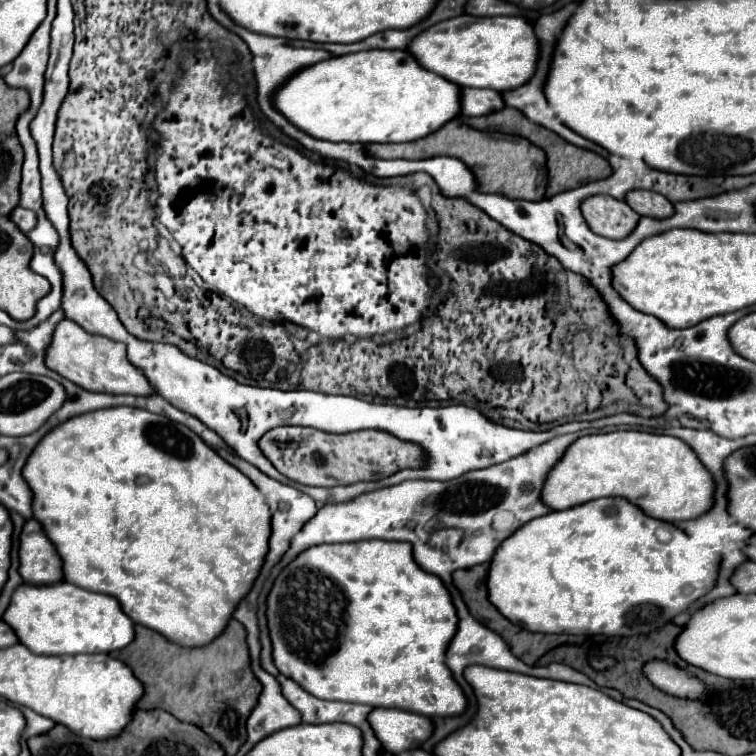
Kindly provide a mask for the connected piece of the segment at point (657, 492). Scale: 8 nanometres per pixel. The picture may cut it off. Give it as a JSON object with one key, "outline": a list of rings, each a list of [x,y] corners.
{"outline":[[[645,431],[585,435],[565,449],[545,479],[541,499],[553,511],[561,511],[599,497],[625,497],[653,519],[685,521],[703,515],[713,505],[713,479],[677,437]]]}

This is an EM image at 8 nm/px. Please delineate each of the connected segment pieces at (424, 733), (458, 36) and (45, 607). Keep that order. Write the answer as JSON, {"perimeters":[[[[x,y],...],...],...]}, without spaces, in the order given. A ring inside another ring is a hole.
{"perimeters":[[[[375,707],[369,713],[369,725],[377,731],[381,745],[393,755],[421,747],[421,743],[433,733],[433,723],[429,717],[403,709],[389,711],[385,707]]],[[[461,15],[457,19],[447,19],[445,23],[437,23],[431,29],[423,31],[417,39],[413,39],[413,43],[409,43],[407,51],[417,63],[423,63],[423,69],[437,73],[439,77],[449,79],[459,87],[485,87],[495,91],[507,91],[527,83],[533,77],[537,63],[537,37],[531,23],[527,23],[527,19],[519,15],[485,19]]],[[[21,583],[11,597],[11,603],[7,611],[3,613],[5,623],[17,631],[19,643],[23,643],[29,651],[37,655],[77,655],[77,653],[111,653],[117,649],[127,647],[135,633],[133,633],[133,621],[121,611],[121,605],[111,595],[93,593],[87,589],[81,589],[73,583],[53,583],[47,587],[35,587],[31,583]]]]}

